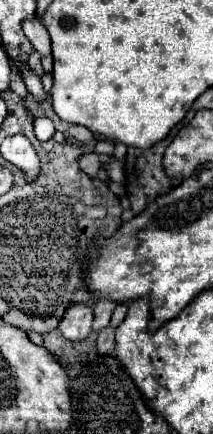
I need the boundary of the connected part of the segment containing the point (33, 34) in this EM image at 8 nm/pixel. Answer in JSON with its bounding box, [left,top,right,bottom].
[22,17,52,73]

